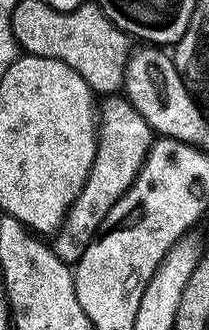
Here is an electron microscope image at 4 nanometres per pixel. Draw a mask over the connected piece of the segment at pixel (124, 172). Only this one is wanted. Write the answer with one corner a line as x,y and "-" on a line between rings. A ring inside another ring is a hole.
112,94
98,108
98,135
96,138
96,157
88,175
88,181
78,194
78,198
68,210
64,223
55,233
54,247
59,256
69,266
86,254
86,246
96,237
103,222
110,214
114,202
130,190
146,162
149,150
152,149
154,133
142,115
123,95

